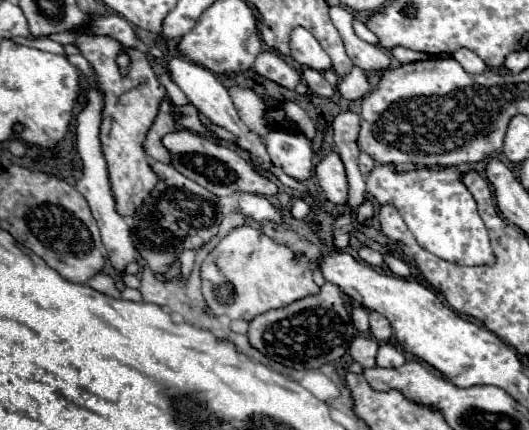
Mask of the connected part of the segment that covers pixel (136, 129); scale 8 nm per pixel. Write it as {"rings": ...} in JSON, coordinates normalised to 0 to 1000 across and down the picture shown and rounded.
{"rings":[[[153,74],[146,84],[146,112],[176,153],[183,172],[183,200],[198,219],[191,340],[195,340],[195,358],[206,386],[206,423],[210,423],[210,447],[217,456],[217,484],[229,502],[251,502],[255,488],[274,470],[274,460],[285,451],[285,442],[293,437],[301,419],[278,377],[270,330],[297,270],[301,237],[316,219],[270,121],[244,112],[248,167],[240,177],[229,177],[217,149],[217,130],[225,116],[233,116],[233,107],[221,93],[206,84],[176,84],[164,74]]]}

